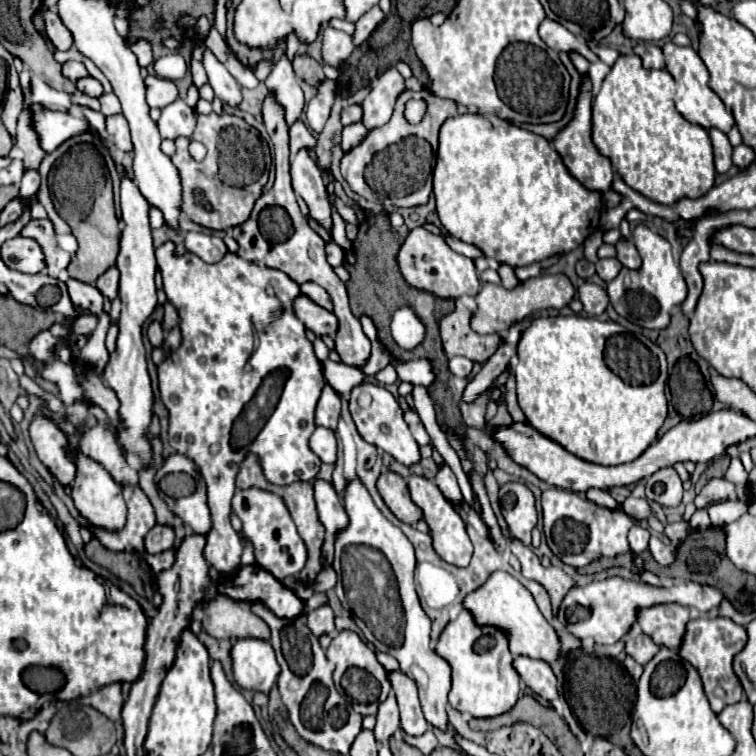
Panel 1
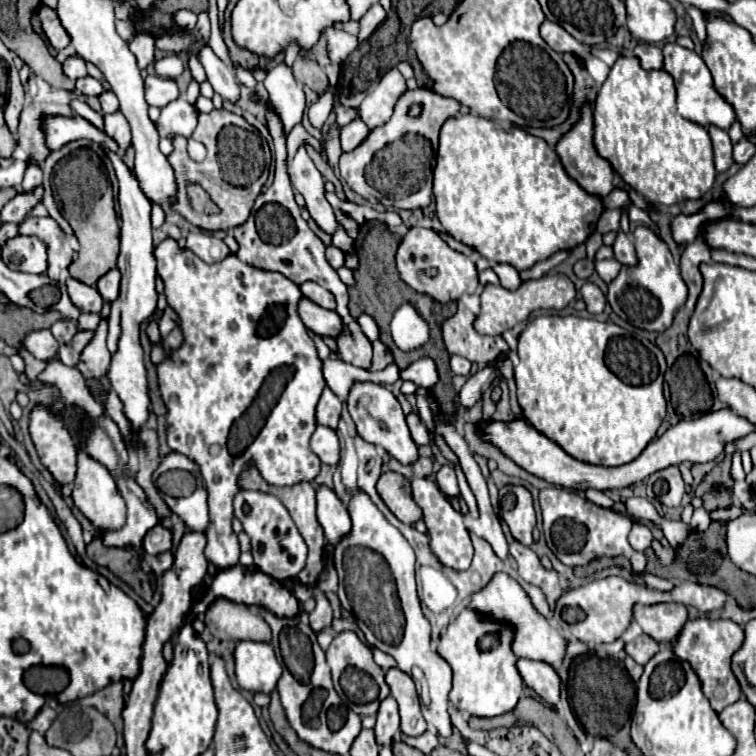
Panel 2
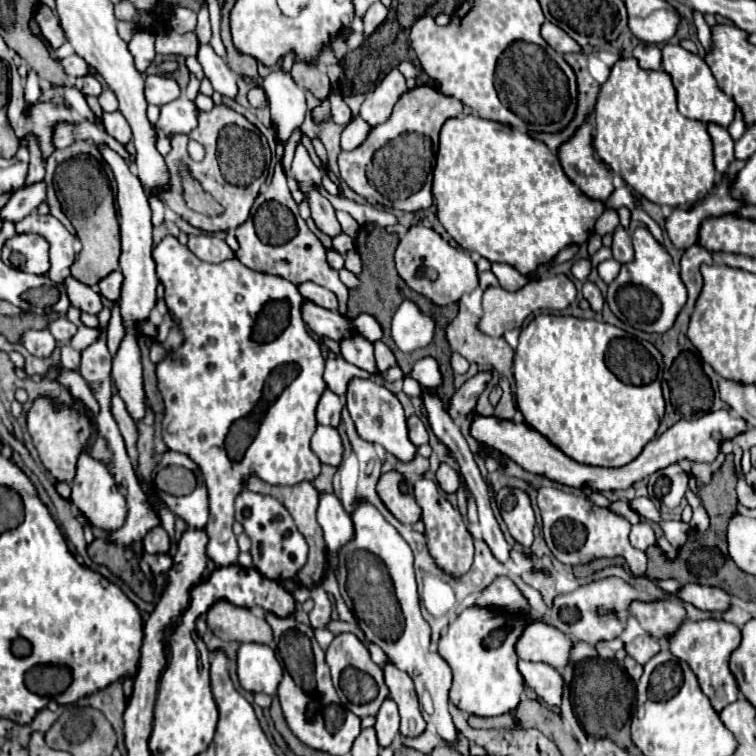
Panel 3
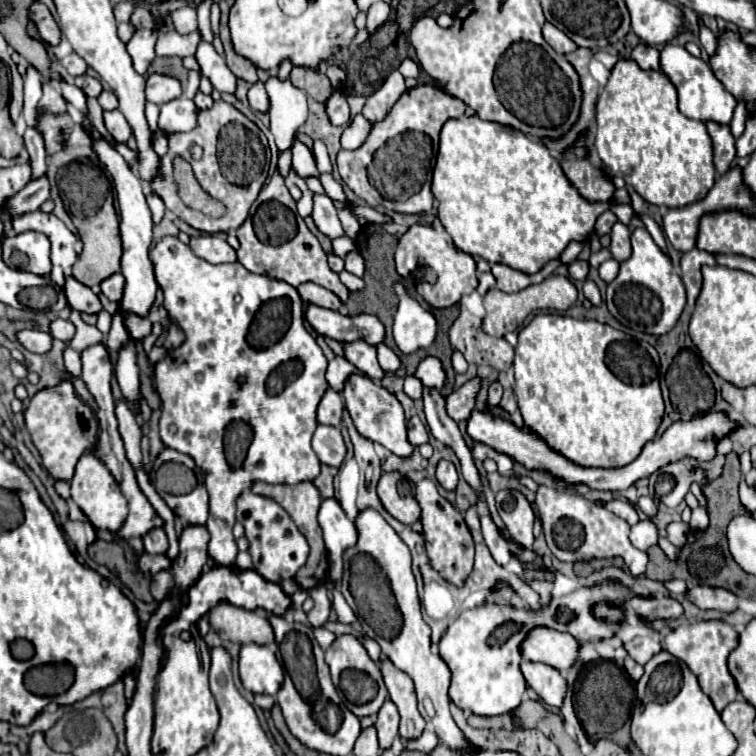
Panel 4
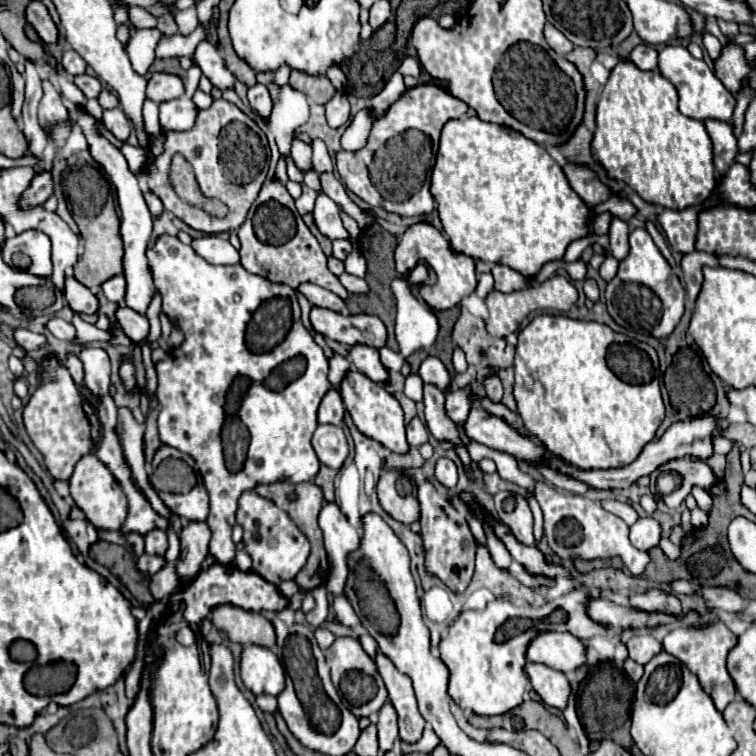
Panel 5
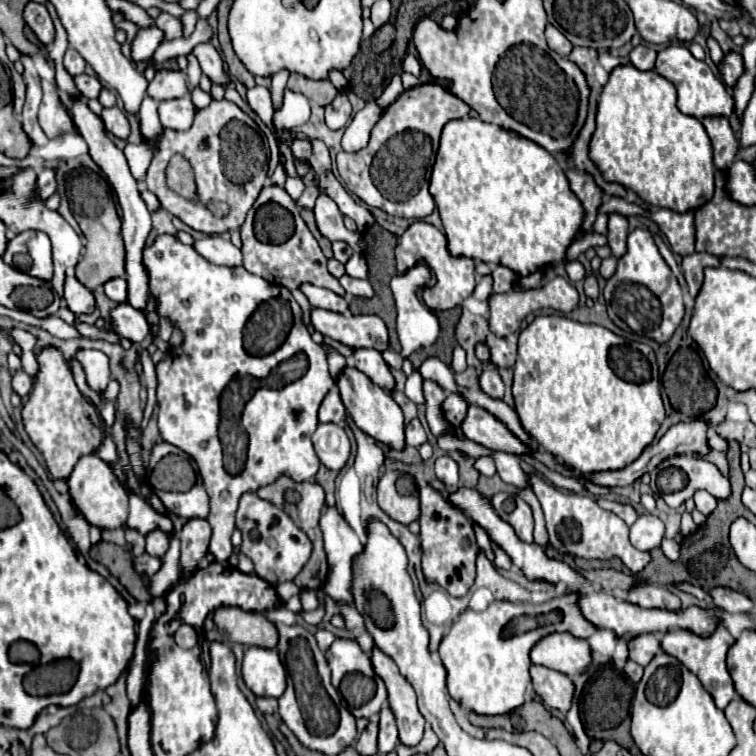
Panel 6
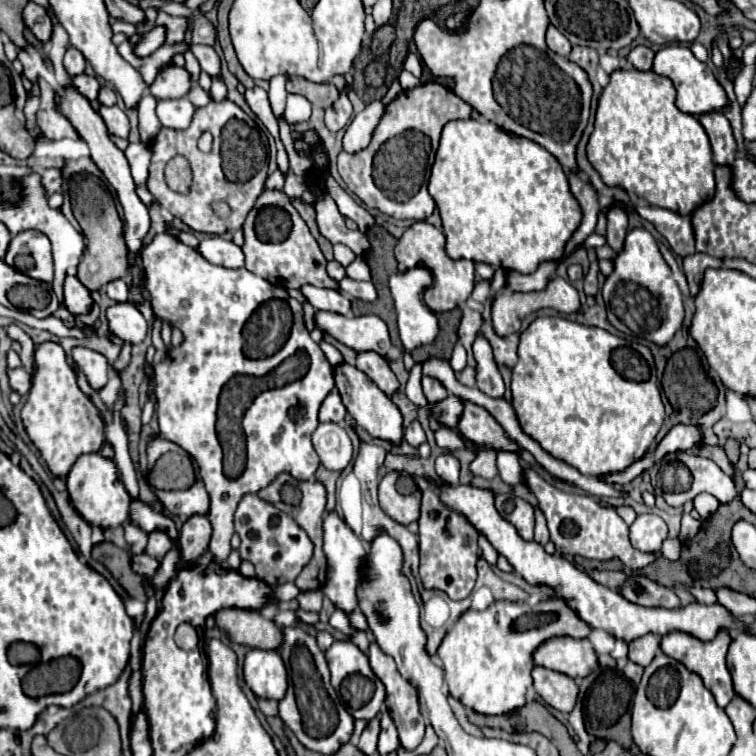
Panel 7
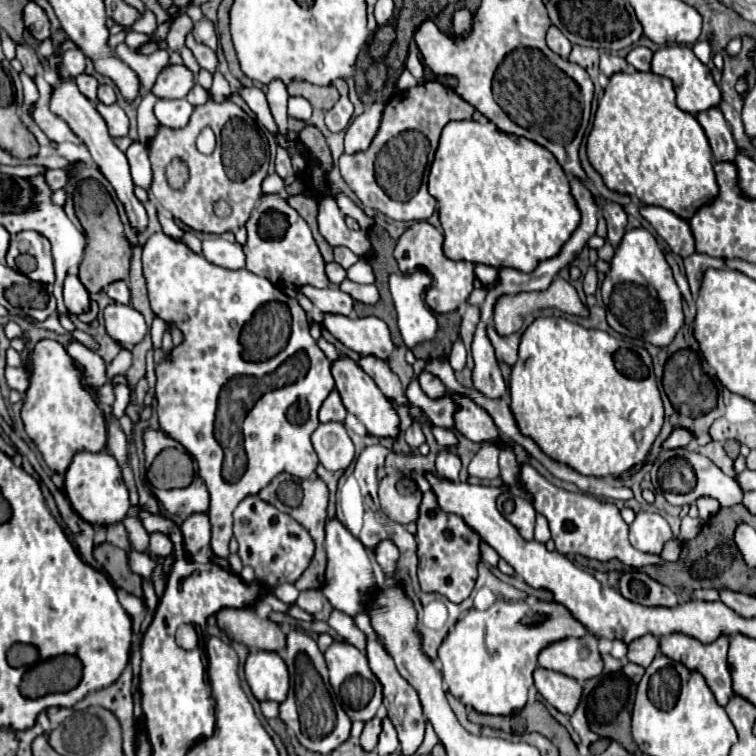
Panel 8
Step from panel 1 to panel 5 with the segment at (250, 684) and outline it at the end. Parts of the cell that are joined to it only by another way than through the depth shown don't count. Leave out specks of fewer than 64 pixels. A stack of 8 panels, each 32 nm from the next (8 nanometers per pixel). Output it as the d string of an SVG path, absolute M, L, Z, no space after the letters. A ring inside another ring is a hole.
M244 646L240 662L242 682L256 696L270 694L278 696L284 690L284 668L280 658L264 646Z

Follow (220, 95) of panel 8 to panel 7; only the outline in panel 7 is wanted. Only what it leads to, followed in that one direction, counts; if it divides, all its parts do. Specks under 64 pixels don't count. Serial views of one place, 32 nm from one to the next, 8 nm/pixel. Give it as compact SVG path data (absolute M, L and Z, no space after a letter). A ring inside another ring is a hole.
M216 76L212 80L212 88L210 88L210 96L216 100L216 102L222 102L228 94L228 88L226 88L226 82L222 80L222 76Z

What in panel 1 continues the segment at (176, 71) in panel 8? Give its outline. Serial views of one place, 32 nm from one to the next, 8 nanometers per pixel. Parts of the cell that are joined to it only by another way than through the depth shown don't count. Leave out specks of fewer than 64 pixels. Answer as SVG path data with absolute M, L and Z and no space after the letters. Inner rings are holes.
M160 76L146 78L146 100L150 108L164 108L178 98L178 88L172 80Z

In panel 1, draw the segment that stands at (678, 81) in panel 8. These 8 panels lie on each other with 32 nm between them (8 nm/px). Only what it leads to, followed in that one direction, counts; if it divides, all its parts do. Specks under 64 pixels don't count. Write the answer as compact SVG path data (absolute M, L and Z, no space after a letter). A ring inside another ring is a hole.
M672 42L664 44L662 50L664 50L664 58L666 58L666 70L676 80L676 110L692 124L698 124L702 128L712 128L714 126L722 132L728 132L734 126L732 112L726 108L726 104L720 100L720 96L716 96L716 92L712 92L712 88L708 84L710 82L708 70L704 68L704 62L696 54L696 50L676 46Z

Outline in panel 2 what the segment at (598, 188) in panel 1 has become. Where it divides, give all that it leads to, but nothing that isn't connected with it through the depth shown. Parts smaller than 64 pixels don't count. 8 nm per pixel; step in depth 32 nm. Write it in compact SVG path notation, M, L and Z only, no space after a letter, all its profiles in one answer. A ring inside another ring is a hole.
M586 104L584 110L582 110L580 122L556 144L556 154L560 156L562 166L564 166L564 170L568 172L568 176L570 176L572 180L576 180L576 182L580 184L580 188L584 188L584 190L586 190L588 194L592 194L592 196L604 198L604 196L608 196L608 194L614 190L614 184L612 184L612 176L614 176L614 174L612 174L610 164L608 164L604 158L600 158L600 156L596 154L596 148L594 148L594 144L592 144L592 128L594 128L592 108L590 108L590 104Z

